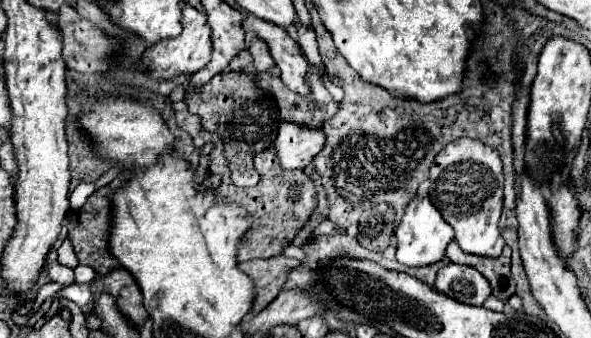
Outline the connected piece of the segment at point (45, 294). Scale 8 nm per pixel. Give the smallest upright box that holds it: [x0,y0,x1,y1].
[31,283,63,312]

